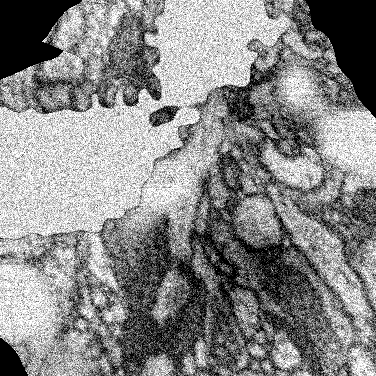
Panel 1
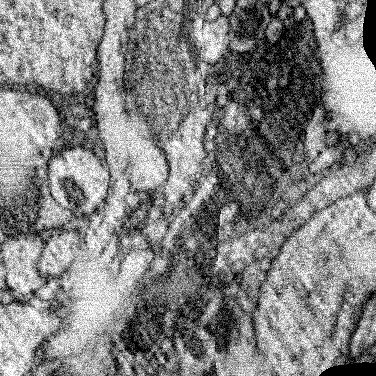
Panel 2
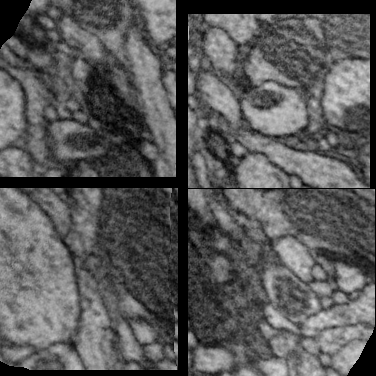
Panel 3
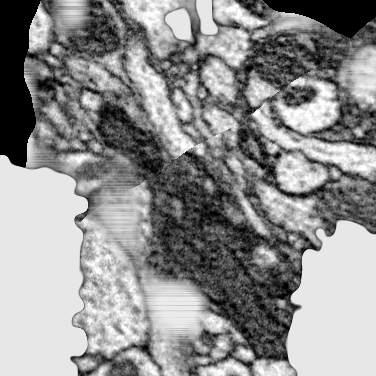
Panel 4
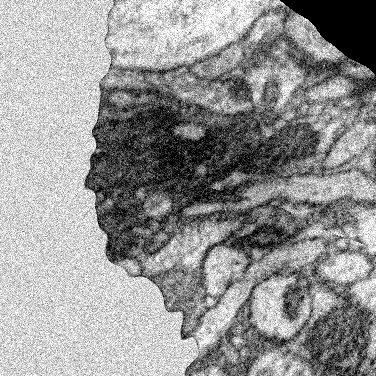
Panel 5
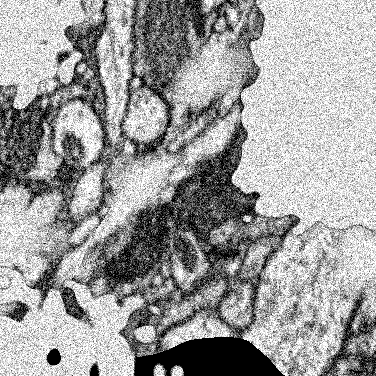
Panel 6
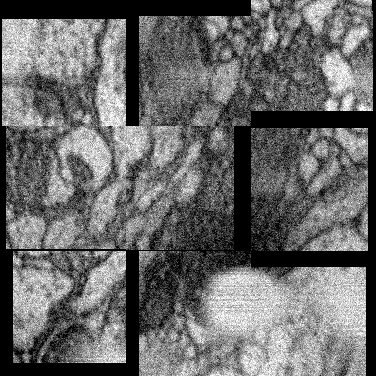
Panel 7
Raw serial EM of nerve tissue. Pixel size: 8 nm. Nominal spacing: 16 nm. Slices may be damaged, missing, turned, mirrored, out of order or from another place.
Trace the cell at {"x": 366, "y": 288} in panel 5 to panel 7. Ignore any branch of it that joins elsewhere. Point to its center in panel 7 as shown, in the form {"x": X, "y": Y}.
{"x": 26, "y": 232}

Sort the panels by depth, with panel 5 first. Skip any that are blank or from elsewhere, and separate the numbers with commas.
5, 2, 4, 7, 3, 6, 1

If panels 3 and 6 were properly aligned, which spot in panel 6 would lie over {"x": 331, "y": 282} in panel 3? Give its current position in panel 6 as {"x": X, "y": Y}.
{"x": 223, "y": 8}

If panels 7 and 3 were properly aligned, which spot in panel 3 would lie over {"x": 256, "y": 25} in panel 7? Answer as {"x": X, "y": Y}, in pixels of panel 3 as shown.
{"x": 294, "y": 312}

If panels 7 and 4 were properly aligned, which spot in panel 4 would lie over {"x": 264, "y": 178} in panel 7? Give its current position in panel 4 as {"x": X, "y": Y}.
{"x": 218, "y": 278}

